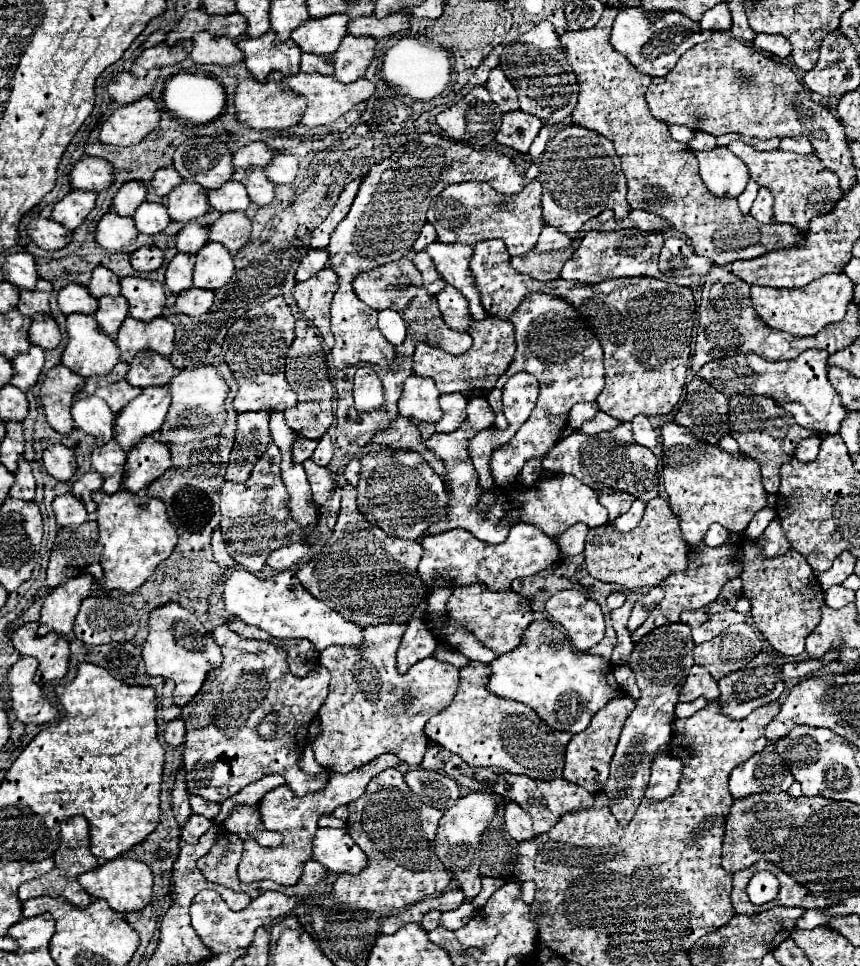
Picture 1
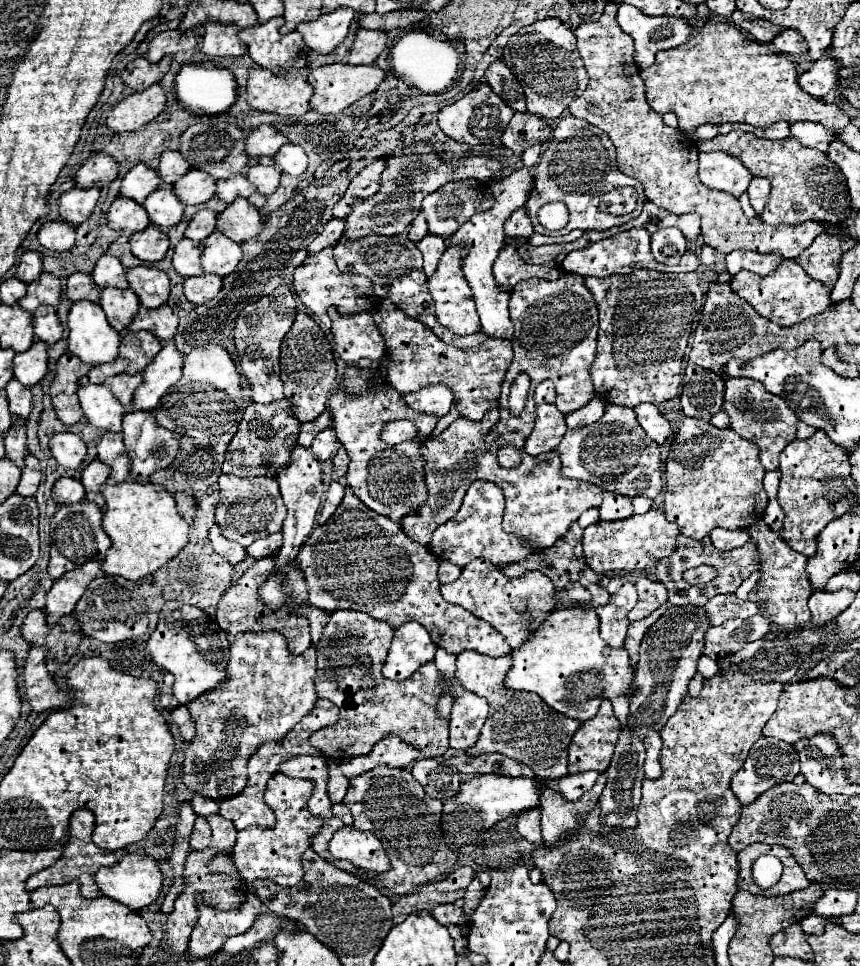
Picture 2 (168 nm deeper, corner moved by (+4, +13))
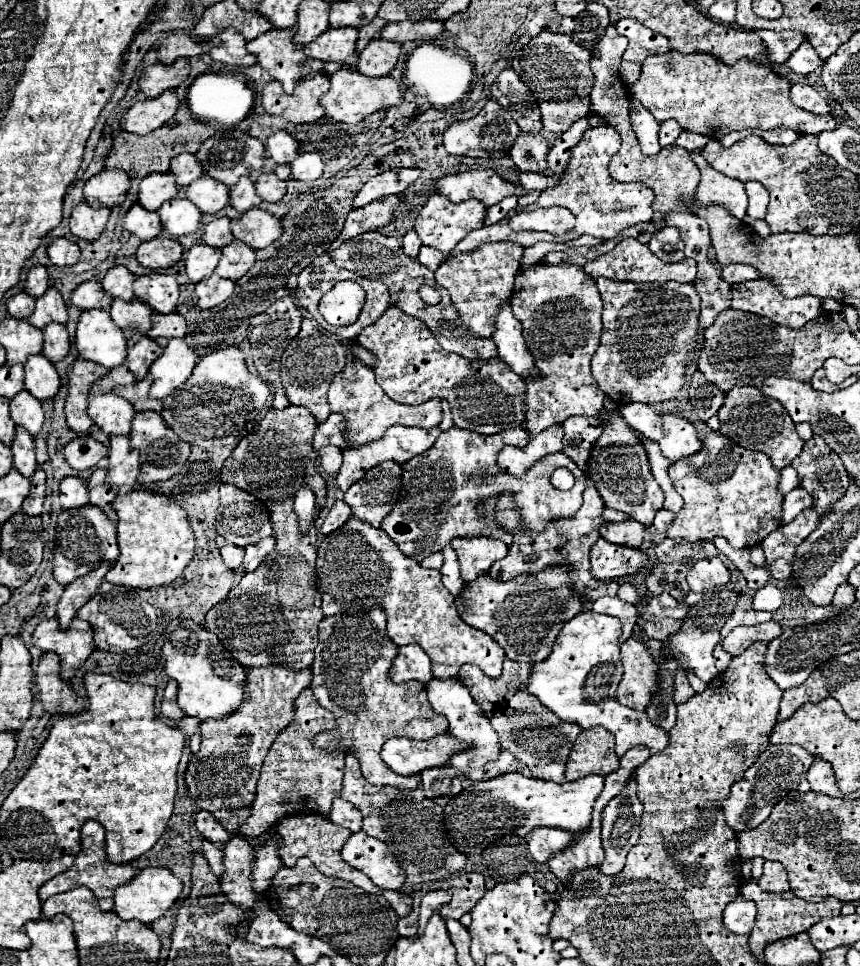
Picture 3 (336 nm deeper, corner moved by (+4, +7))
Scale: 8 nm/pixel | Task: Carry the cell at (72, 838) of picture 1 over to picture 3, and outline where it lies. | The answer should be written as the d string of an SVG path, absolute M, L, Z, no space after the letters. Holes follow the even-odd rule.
M86 821L82 825L82 831L80 831L80 839L82 839L82 851L76 855L74 859L74 867L70 867L68 871L52 877L48 883L44 883L44 887L40 887L38 895L42 901L46 901L48 897L56 895L56 893L64 893L64 891L70 891L74 887L80 887L80 885L86 885L98 899L98 905L102 911L110 911L112 909L112 891L118 887L118 885L124 885L128 883L134 875L136 875L136 869L128 863L120 863L120 865L114 865L106 859L104 855L104 829L98 821Z

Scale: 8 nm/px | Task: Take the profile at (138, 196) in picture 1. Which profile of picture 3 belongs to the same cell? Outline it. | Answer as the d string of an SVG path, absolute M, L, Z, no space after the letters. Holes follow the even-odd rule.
M148 173L140 181L138 203L146 211L156 211L164 201L176 197L178 185L170 173Z

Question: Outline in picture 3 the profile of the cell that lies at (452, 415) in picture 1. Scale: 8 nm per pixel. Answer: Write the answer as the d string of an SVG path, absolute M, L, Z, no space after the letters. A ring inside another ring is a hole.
M392 425L388 427L388 431L384 433L384 437L380 437L378 441L372 441L364 447L358 447L358 449L344 449L342 455L344 455L344 463L336 475L336 485L342 489L342 491L348 491L348 487L352 483L356 483L358 479L364 477L364 473L374 467L374 465L380 465L382 461L386 459L394 459L394 461L400 461L400 463L406 463L408 459L428 451L434 441L438 439L440 435L440 427L434 427L434 429L418 429L418 427L406 427L406 425Z

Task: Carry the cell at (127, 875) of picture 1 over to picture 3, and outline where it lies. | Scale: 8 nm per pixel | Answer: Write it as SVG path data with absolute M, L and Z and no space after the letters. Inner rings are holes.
M166 867L142 869L126 885L116 887L116 891L114 891L114 913L120 919L126 919L126 921L138 919L138 921L150 925L152 921L160 919L174 905L174 901L180 897L180 891L182 891L182 883L178 877L174 877L170 873L170 869L166 869Z

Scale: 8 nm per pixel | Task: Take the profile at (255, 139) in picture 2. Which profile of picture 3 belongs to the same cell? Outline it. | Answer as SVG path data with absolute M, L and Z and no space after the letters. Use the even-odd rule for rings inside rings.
M276 131L266 139L266 151L274 163L290 163L298 153L298 141L286 131Z

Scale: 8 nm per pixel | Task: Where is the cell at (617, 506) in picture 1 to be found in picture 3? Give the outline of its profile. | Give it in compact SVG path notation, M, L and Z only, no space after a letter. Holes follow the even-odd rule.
M634 519L608 521L608 523L604 523L604 527L600 527L600 535L616 545L640 547L644 543L646 527L642 523L636 523Z

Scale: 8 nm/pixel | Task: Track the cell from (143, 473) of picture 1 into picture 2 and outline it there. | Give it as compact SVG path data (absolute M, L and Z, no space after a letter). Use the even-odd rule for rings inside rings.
M130 411L130 413L126 413L124 415L122 433L124 433L126 451L128 451L130 459L132 459L130 477L134 481L144 481L154 471L160 471L160 469L170 467L170 463L174 461L174 457L178 453L178 447L180 447L178 435L174 431L168 431L162 425L158 425L154 413L150 413L150 411Z

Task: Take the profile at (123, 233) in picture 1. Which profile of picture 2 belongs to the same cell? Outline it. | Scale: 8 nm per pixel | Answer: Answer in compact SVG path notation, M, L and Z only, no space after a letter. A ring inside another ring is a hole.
M118 197L108 211L108 225L112 229L124 229L136 233L144 231L150 225L150 217L140 203L126 197Z

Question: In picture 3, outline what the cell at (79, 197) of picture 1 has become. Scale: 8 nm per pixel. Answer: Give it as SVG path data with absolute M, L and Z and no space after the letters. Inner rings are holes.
M78 203L74 209L72 209L72 215L70 215L70 231L72 235L80 237L80 239L86 239L86 241L92 241L96 239L106 221L108 221L108 215L110 215L110 209L108 207L88 207L88 203Z

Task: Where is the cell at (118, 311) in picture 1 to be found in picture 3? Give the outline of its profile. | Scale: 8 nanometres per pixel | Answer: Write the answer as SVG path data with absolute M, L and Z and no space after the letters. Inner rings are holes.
M114 299L112 307L110 307L110 317L112 321L124 329L126 337L132 337L136 333L146 333L152 323L150 323L150 315L152 309L148 307L148 303L142 303L140 299L132 299L132 301L122 301L122 299Z

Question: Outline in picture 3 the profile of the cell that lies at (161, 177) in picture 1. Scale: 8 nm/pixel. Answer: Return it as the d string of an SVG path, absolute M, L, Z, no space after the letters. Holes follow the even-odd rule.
M180 153L178 157L172 159L170 163L170 173L176 177L178 185L190 185L202 175L202 169L192 153Z

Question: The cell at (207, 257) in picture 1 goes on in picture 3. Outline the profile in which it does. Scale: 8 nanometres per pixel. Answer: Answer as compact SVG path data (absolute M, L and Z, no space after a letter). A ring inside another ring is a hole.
M234 239L234 243L222 247L222 259L214 273L224 279L238 281L252 267L252 263L254 263L254 249Z

